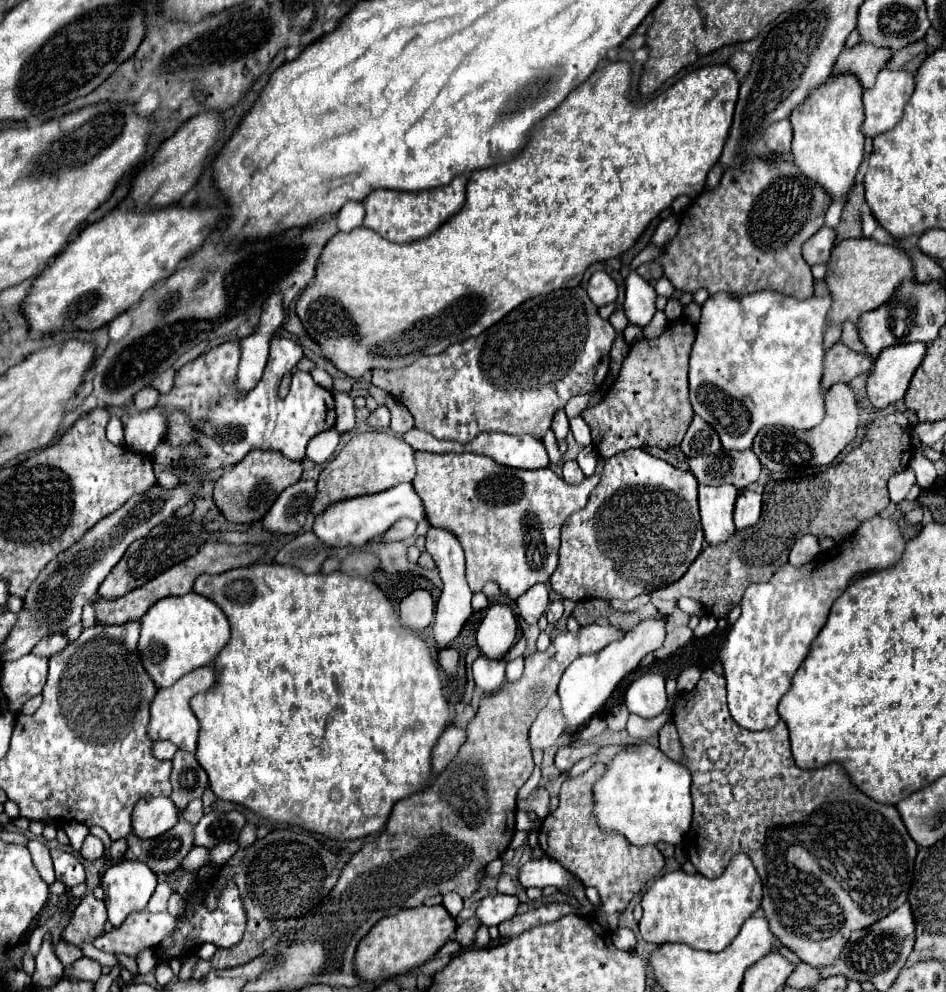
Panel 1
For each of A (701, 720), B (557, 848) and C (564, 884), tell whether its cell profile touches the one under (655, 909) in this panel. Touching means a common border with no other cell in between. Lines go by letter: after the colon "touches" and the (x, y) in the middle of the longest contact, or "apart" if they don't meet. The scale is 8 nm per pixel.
A: touches (728, 864)
B: touches (651, 881)
C: apart

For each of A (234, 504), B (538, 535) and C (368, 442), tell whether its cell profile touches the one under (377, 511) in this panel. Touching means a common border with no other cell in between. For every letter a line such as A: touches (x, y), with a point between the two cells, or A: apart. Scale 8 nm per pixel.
A: apart
B: touches (420, 499)
C: touches (360, 496)

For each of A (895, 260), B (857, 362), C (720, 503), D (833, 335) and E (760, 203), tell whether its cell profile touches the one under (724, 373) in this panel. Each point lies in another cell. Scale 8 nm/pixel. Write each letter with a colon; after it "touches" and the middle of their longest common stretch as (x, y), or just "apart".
A: touches (829, 309)
B: touches (823, 371)
C: apart
D: touches (823, 337)
E: touches (761, 291)

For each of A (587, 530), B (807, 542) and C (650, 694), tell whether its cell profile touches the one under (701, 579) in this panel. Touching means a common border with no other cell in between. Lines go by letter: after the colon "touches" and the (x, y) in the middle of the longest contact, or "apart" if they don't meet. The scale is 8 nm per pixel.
A: touches (685, 571)
B: touches (797, 539)
C: apart

